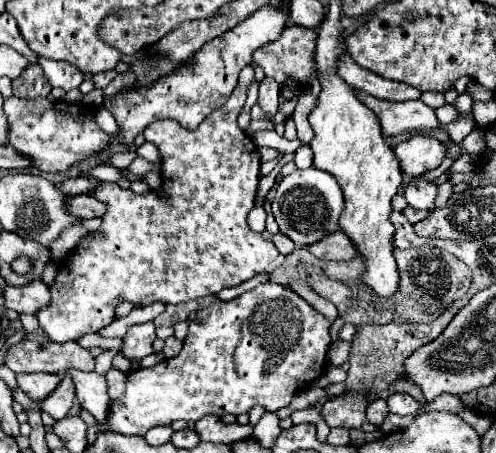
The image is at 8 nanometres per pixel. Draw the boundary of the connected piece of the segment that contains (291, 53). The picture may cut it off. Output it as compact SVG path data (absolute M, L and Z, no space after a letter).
M287 25L281 33L281 37L273 43L263 45L253 53L253 63L261 65L267 77L273 77L279 85L285 85L289 79L297 81L299 85L307 85L309 77L315 71L315 61L313 61L313 49L315 49L315 39L317 33L313 29L297 27L297 25Z

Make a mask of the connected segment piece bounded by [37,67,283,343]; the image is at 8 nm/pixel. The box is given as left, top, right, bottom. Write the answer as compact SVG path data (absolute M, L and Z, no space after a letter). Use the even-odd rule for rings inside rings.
M245 67L245 75L241 75L241 81L239 85L235 87L235 91L231 93L231 97L227 99L227 103L217 109L215 113L211 113L205 121L201 121L201 125L191 131L191 129L185 129L183 125L179 125L177 121L173 119L165 119L165 121L155 121L153 125L149 125L143 133L145 141L153 143L159 153L161 153L161 191L149 191L145 195L137 195L133 193L131 189L121 189L117 183L99 183L97 187L93 187L87 195L91 197L97 197L97 201L101 201L105 205L105 215L101 217L101 233L99 235L93 235L93 233L87 233L81 237L81 241L75 245L75 249L65 255L65 259L59 263L59 271L55 275L55 281L49 285L49 291L51 291L51 303L41 309L41 313L37 313L37 321L39 321L39 327L45 331L45 335L55 341L55 343L65 343L65 341L75 341L79 339L81 335L85 333L95 333L99 331L101 327L107 327L111 321L113 321L113 315L115 315L115 307L123 301L131 301L133 305L149 305L153 301L161 301L161 303L183 303L183 301L191 301L191 299L199 299L199 297L207 297L207 295L217 295L221 289L225 287L237 287L241 285L243 281L255 277L255 275L261 275L261 273L273 273L275 269L279 269L283 265L283 255L277 253L277 247L271 243L271 241L265 241L261 237L261 233L253 233L247 225L247 213L255 207L255 197L257 197L257 187L259 187L259 167L261 167L261 159L259 159L259 153L257 153L257 147L255 143L251 141L251 137L237 125L237 115L241 113L243 105L245 105L245 91L247 91L247 79L253 79L253 67Z

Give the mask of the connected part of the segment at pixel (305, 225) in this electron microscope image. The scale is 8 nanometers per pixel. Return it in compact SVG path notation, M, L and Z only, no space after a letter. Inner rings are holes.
M309 167L303 171L297 169L277 183L271 209L281 233L287 235L297 245L305 247L319 241L327 233L333 233L339 229L337 219L343 209L343 193L339 183L329 173L323 173L315 167Z

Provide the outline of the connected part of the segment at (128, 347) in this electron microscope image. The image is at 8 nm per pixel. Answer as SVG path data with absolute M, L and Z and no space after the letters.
M143 323L143 325L133 325L127 335L123 337L123 355L131 361L139 361L147 355L153 353L151 343L155 341L155 325L153 323Z

